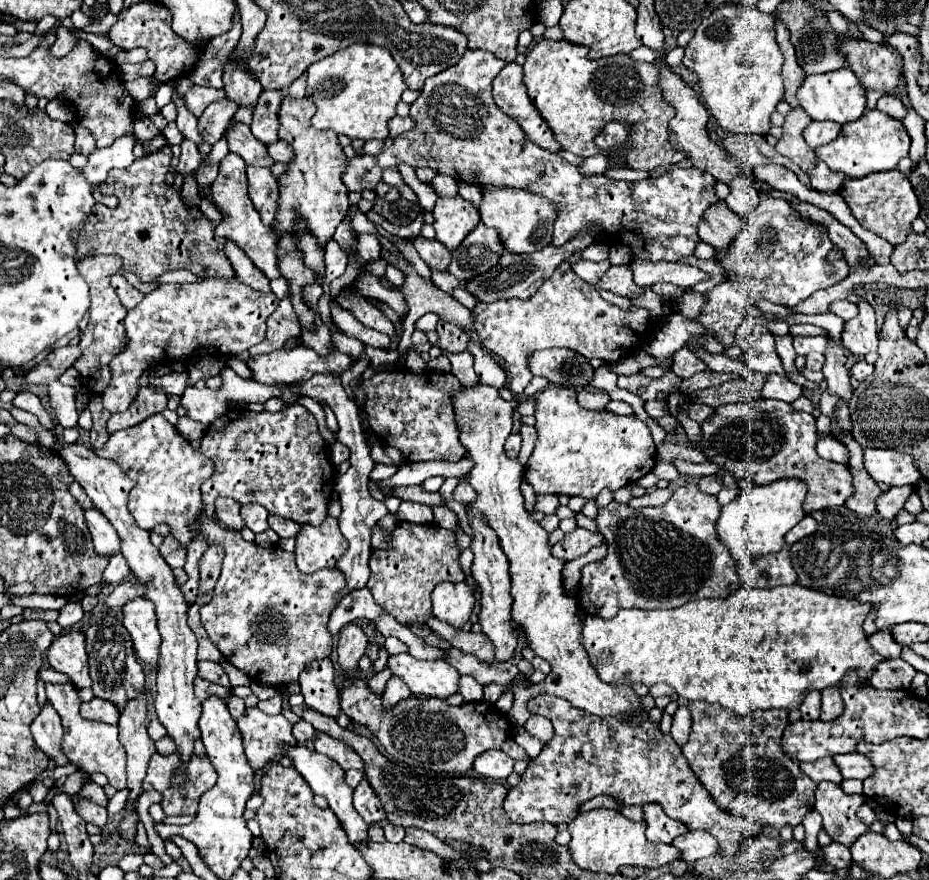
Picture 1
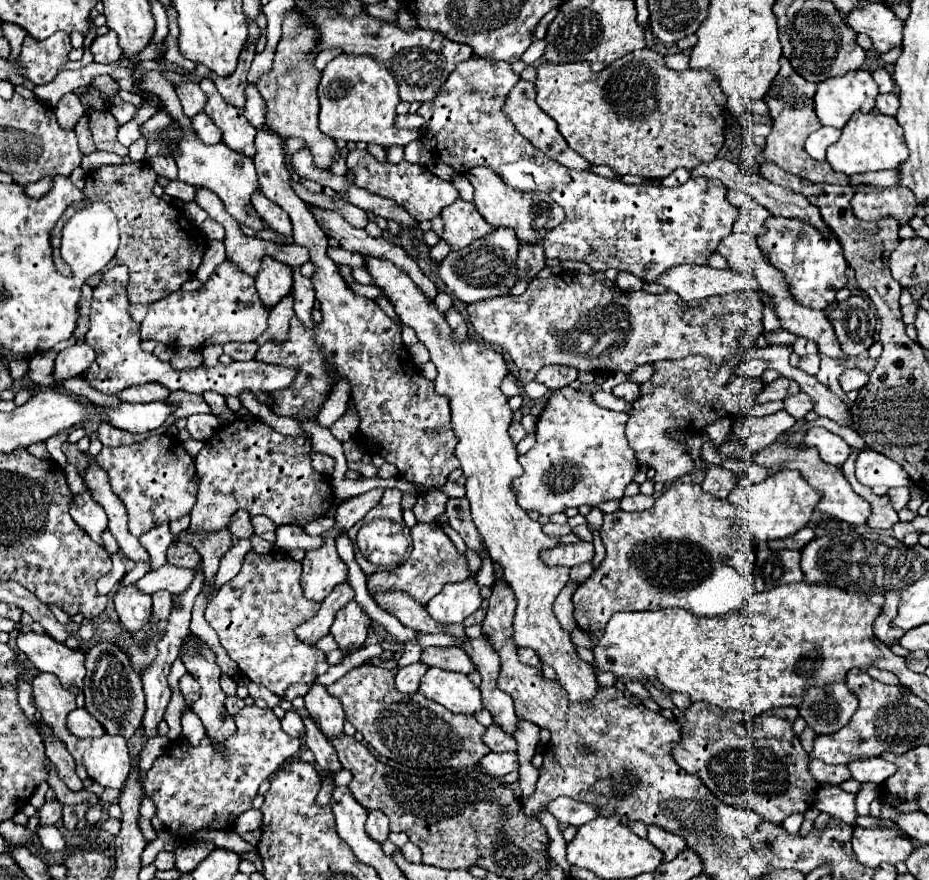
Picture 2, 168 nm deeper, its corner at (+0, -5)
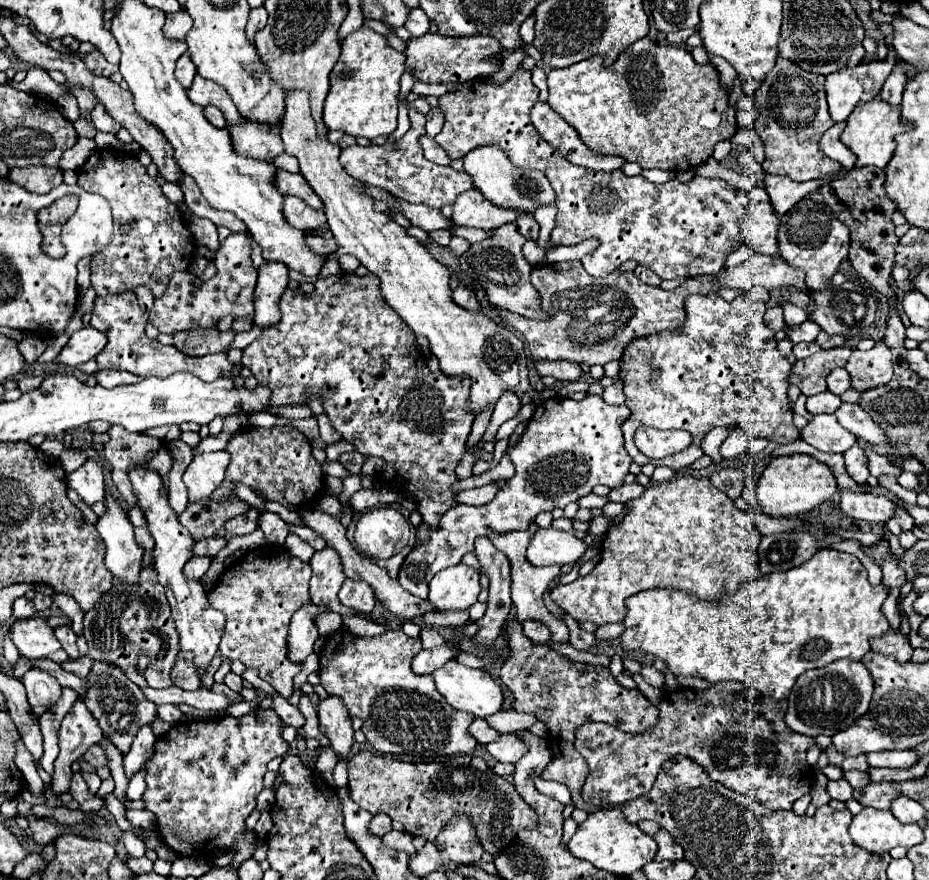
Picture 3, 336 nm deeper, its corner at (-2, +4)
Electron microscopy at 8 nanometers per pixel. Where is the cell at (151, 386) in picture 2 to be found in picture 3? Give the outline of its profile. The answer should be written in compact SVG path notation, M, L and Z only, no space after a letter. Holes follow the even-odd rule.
M97 371L95 377L97 377L97 383L103 385L105 389L113 389L117 385L129 385L129 383L141 381L137 375L131 375L129 371Z

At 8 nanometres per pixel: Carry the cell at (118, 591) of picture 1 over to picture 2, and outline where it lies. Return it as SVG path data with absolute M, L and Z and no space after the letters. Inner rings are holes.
M165 564L159 570L147 572L141 580L137 580L135 586L143 594L155 594L157 590L169 590L173 594L179 594L189 586L189 580L193 580L193 570Z

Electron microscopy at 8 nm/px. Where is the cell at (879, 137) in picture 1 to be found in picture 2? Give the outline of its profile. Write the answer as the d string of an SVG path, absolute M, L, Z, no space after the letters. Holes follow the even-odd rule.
M857 112L851 116L847 126L843 128L843 134L839 142L835 142L827 150L827 162L835 172L843 172L847 176L853 174L865 174L865 172L879 172L889 168L899 168L909 158L909 150L903 140L901 126L893 116L885 114L861 114Z

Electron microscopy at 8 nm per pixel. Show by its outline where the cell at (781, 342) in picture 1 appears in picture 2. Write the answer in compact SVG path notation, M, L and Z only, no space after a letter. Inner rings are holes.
M777 330L777 332L765 332L765 338L769 344L779 344L779 346L793 346L797 336L785 330Z

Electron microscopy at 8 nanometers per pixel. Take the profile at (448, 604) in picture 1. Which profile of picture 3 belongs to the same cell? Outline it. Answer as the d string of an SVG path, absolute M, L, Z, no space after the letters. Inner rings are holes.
M463 563L439 571L429 581L429 601L435 609L469 609L481 591L479 573Z

